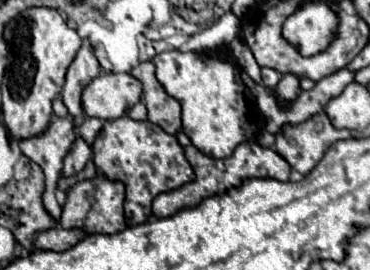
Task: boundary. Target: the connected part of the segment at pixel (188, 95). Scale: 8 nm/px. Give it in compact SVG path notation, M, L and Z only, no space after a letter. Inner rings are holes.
M169 50L153 58L153 64L157 68L157 80L161 82L165 92L173 96L183 108L183 132L191 138L195 148L199 148L203 154L211 158L231 156L235 146L243 142L241 134L245 132L245 128L255 128L255 118L257 118L257 110L249 108L247 104L245 98L247 84L243 84L241 80L241 70L237 66L237 60L229 56L231 54L227 52L185 52L183 54L177 50Z

